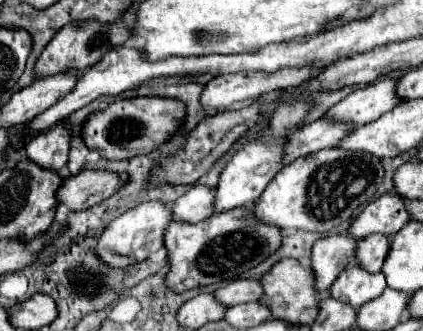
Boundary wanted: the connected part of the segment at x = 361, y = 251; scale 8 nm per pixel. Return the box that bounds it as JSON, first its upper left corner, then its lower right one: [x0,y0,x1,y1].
[354,234,390,274]

